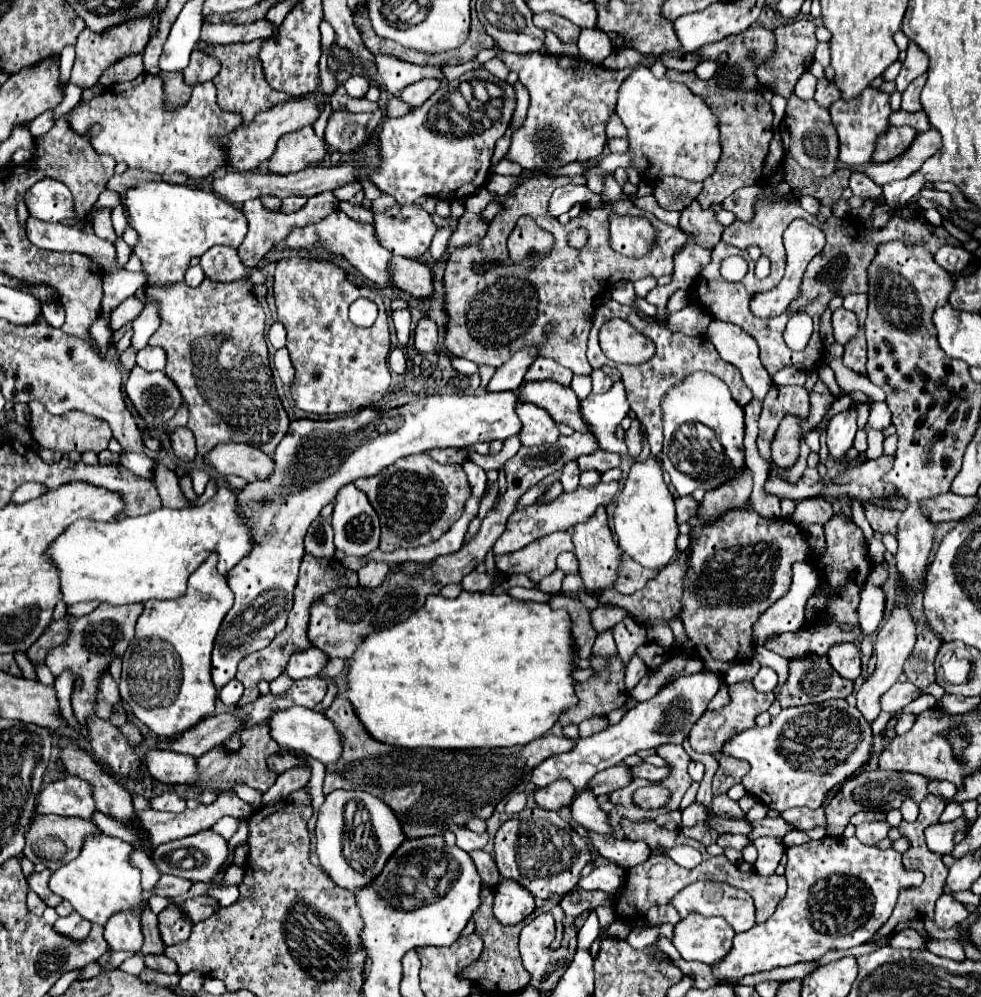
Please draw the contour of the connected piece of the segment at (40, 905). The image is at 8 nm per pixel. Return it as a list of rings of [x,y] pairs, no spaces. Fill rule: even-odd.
[[[28,892],[28,910],[32,912],[32,914],[36,914],[36,916],[42,916],[42,912],[46,910],[46,904],[44,904],[44,900],[36,894],[36,892]]]

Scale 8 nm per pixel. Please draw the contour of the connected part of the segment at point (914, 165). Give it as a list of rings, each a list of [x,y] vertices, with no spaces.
[[[928,130],[916,136],[912,146],[900,154],[898,158],[884,162],[884,164],[870,164],[864,172],[880,186],[894,182],[894,180],[904,180],[910,174],[918,172],[920,166],[940,150],[940,132],[938,130]]]

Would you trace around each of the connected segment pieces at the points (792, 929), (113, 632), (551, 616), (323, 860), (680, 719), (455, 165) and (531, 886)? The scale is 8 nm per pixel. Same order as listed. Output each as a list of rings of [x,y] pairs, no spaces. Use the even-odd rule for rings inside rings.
[[[824,836],[822,840],[810,840],[802,846],[792,846],[786,850],[788,864],[786,864],[786,878],[788,878],[788,892],[778,904],[776,912],[760,926],[744,934],[734,936],[734,946],[726,958],[714,964],[714,976],[732,980],[760,970],[772,970],[778,966],[790,966],[798,962],[818,960],[822,954],[830,950],[848,950],[852,946],[864,944],[874,938],[890,918],[898,894],[902,888],[918,886],[924,880],[924,874],[918,870],[908,870],[902,864],[902,854],[888,848],[880,850],[874,846],[864,846],[858,838],[830,838]]]
[[[100,604],[94,612],[86,614],[86,616],[66,616],[70,622],[70,632],[68,638],[48,650],[48,658],[46,658],[46,666],[52,670],[54,676],[58,676],[64,668],[70,668],[74,672],[74,676],[82,676],[84,684],[80,690],[72,692],[72,708],[74,708],[74,718],[78,720],[80,728],[86,728],[88,724],[88,716],[94,714],[96,708],[96,690],[100,686],[100,678],[104,676],[104,670],[110,668],[114,658],[122,658],[124,652],[128,650],[128,644],[132,644],[134,638],[134,628],[136,622],[142,614],[142,604],[140,606],[112,606],[112,604]]]
[[[460,592],[458,598],[442,598],[430,596],[426,604],[412,614],[408,620],[394,624],[392,628],[380,630],[376,634],[370,634],[364,638],[364,642],[358,646],[356,654],[350,660],[350,672],[348,672],[348,700],[354,704],[354,710],[358,712],[358,718],[366,726],[372,738],[402,746],[402,748],[506,748],[506,746],[520,746],[528,744],[540,736],[544,736],[560,718],[562,712],[568,712],[572,706],[576,706],[576,680],[574,672],[576,668],[576,646],[572,638],[572,618],[566,610],[552,610],[548,604],[542,602],[528,602],[528,600],[516,600],[510,594],[488,594],[488,592]]]
[[[334,790],[326,796],[316,822],[318,860],[326,874],[342,888],[354,892],[380,874],[386,860],[404,842],[394,812],[376,796],[362,790]]]
[[[706,670],[698,672],[694,676],[684,676],[684,678],[670,682],[656,696],[652,696],[650,700],[640,702],[638,706],[628,710],[628,714],[616,726],[608,726],[604,732],[600,732],[596,736],[576,740],[572,752],[556,754],[556,756],[544,760],[540,766],[536,766],[532,770],[532,782],[538,788],[544,788],[554,780],[566,778],[576,790],[580,790],[580,794],[576,796],[576,802],[572,802],[572,810],[570,810],[572,818],[578,824],[582,824],[584,828],[588,828],[590,832],[614,838],[612,824],[608,822],[608,814],[604,810],[600,810],[600,804],[590,788],[590,780],[594,778],[594,774],[620,764],[626,756],[636,754],[640,750],[656,748],[662,744],[682,744],[688,738],[690,728],[704,714],[712,696],[718,692],[720,682],[722,680],[718,674],[710,674]]]
[[[498,82],[498,86],[504,88],[502,116],[488,130],[484,130],[476,136],[442,134],[442,132],[426,126],[428,110],[434,104],[438,104],[440,98],[448,92],[446,86],[440,92],[436,92],[426,104],[414,108],[406,116],[386,118],[382,124],[382,130],[380,130],[382,164],[370,176],[370,182],[374,182],[382,192],[394,196],[398,204],[412,204],[420,196],[462,200],[462,198],[468,198],[470,194],[474,194],[488,180],[488,168],[490,168],[490,158],[494,154],[494,144],[498,138],[504,136],[506,128],[510,126],[514,108],[516,108],[516,94],[514,94],[512,84]]]
[[[524,808],[506,820],[494,836],[494,860],[502,880],[514,880],[534,898],[550,900],[568,894],[580,880],[580,870],[592,860],[588,846],[572,832],[558,812],[544,808]]]

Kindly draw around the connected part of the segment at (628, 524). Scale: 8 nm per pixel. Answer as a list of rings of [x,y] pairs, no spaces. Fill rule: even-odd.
[[[648,458],[646,462],[636,462],[632,466],[624,490],[620,490],[616,496],[614,530],[620,550],[644,568],[664,568],[678,554],[678,522],[674,496],[662,480],[660,466],[654,458]]]

